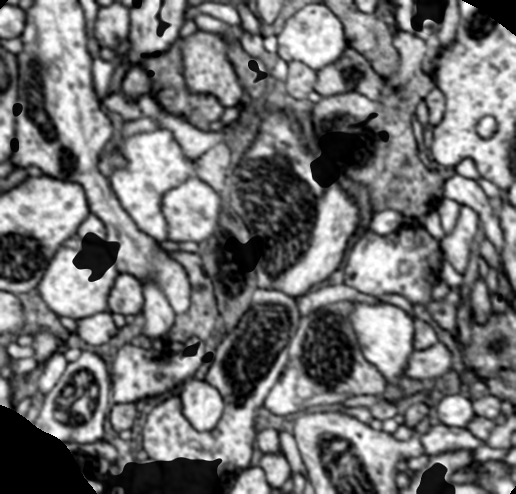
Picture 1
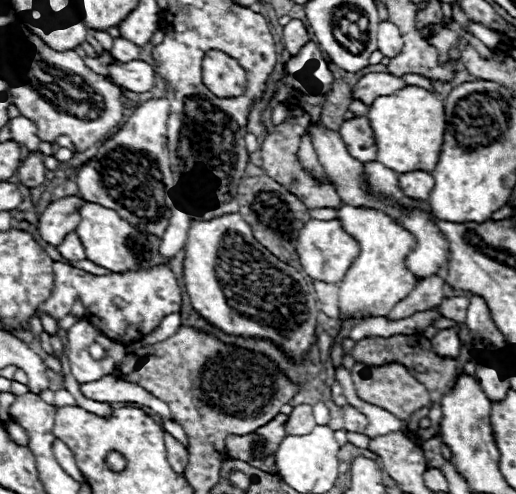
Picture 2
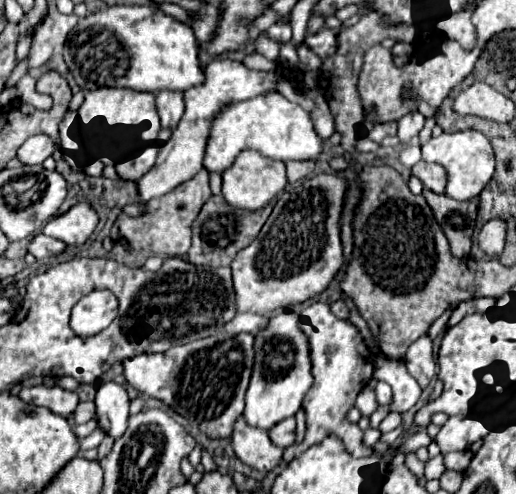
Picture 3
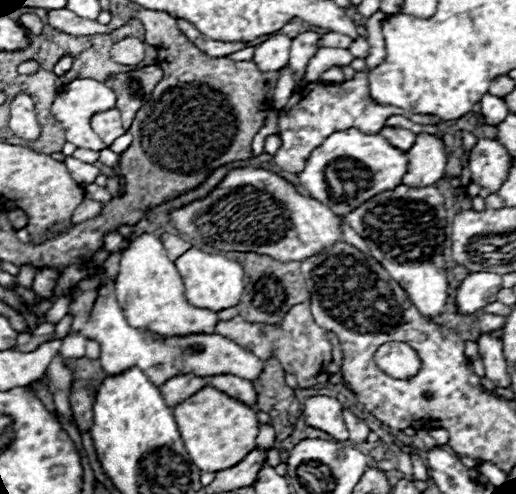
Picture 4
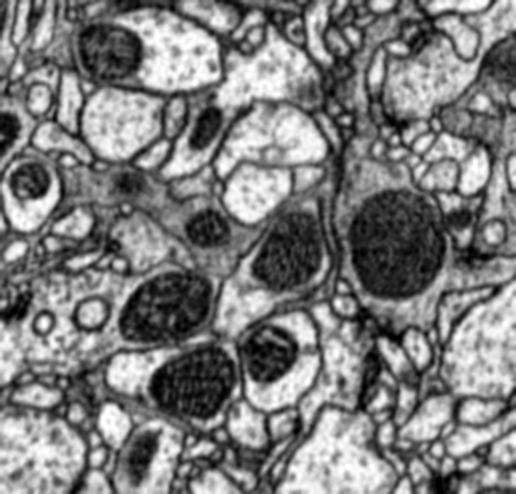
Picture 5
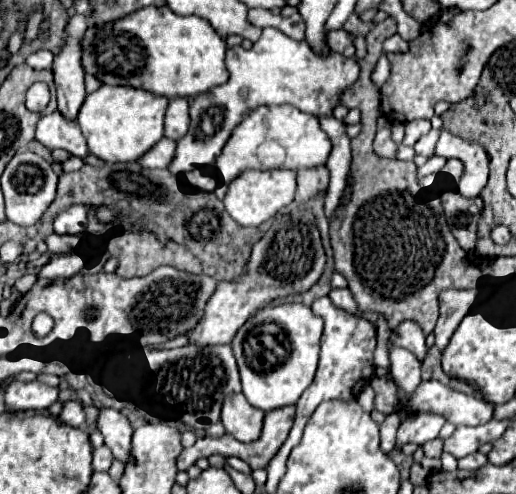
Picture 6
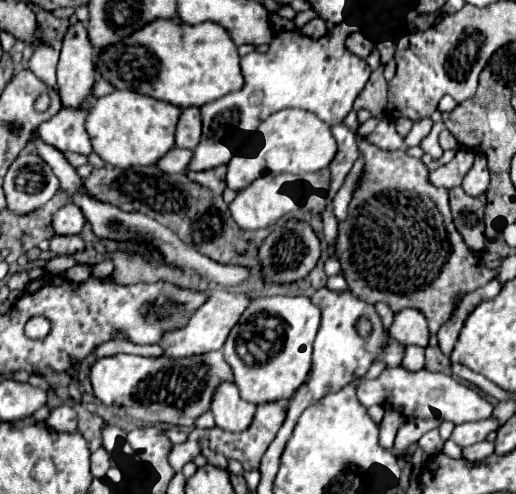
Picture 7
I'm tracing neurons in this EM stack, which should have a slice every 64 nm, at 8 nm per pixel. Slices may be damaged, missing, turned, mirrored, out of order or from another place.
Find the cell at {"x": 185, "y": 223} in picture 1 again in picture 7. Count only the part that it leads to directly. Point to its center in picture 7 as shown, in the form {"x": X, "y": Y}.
{"x": 262, "y": 203}

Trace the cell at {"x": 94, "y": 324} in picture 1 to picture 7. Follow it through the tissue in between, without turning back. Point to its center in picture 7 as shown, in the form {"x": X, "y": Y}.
{"x": 76, "y": 73}

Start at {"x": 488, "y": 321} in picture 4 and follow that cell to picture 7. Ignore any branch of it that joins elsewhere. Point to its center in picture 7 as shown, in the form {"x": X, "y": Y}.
{"x": 64, "y": 420}

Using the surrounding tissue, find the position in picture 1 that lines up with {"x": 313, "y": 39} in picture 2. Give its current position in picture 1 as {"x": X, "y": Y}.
{"x": 113, "y": 400}

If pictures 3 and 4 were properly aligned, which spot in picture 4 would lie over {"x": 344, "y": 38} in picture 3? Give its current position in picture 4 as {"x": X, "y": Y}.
{"x": 34, "y": 271}

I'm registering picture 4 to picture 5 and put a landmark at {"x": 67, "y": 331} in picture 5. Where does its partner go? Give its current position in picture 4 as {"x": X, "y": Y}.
{"x": 425, "y": 373}

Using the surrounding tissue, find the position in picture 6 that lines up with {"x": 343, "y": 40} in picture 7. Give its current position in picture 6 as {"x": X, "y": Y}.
{"x": 330, "y": 37}

